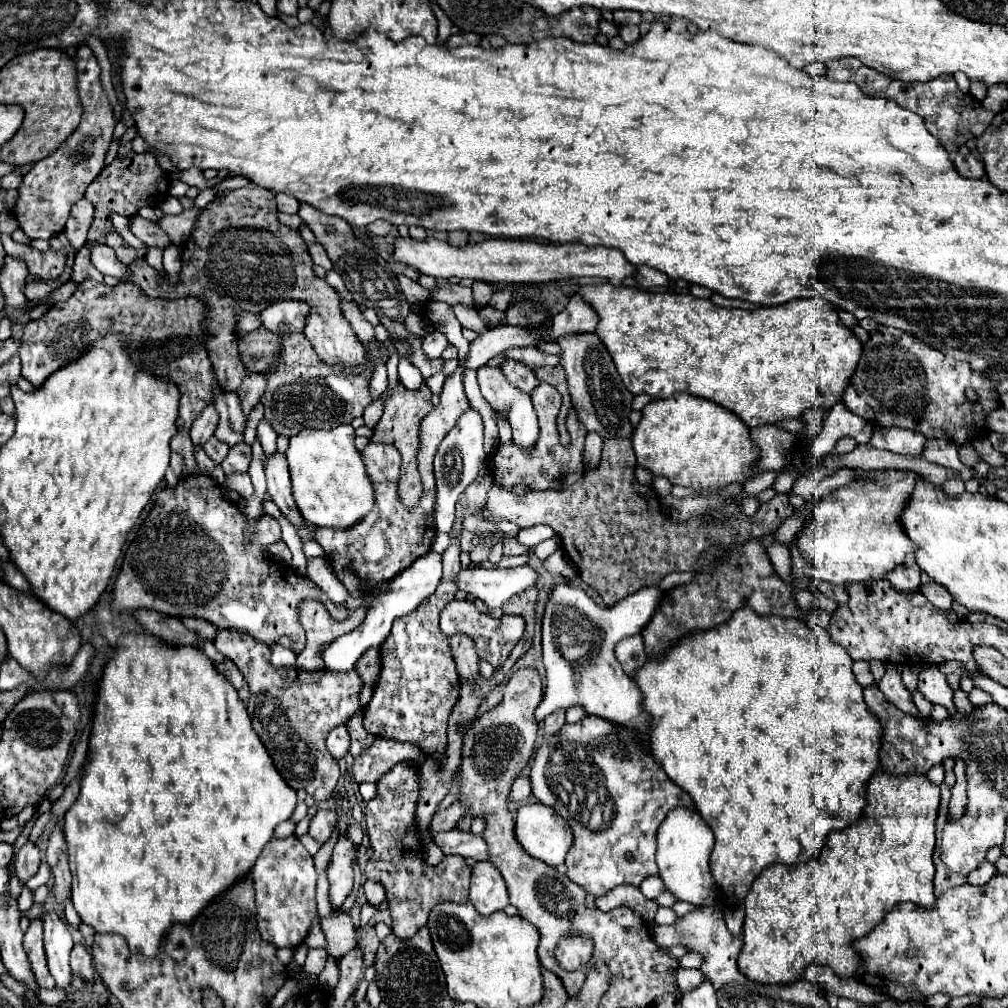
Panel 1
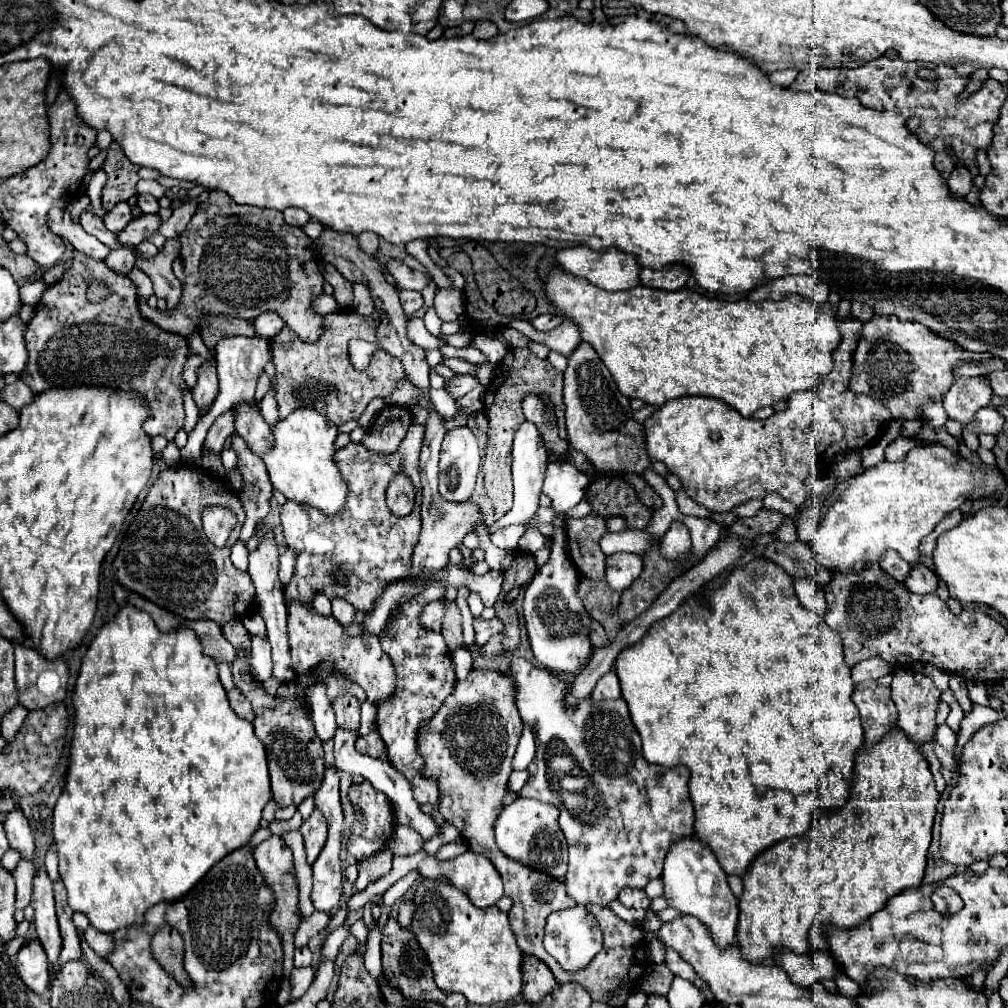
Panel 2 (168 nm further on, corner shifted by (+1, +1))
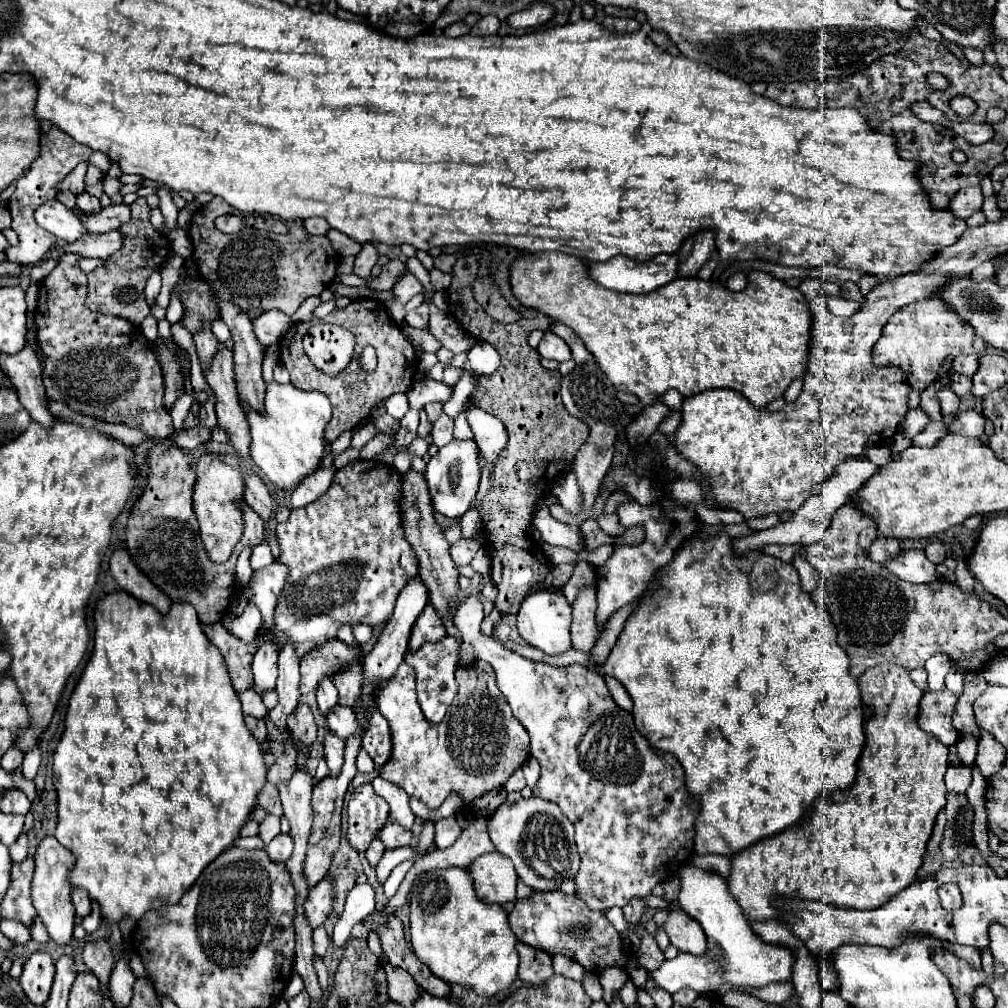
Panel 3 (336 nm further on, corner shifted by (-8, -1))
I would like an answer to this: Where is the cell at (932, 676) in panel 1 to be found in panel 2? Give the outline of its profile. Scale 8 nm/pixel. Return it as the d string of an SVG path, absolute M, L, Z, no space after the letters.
M941 724L937 726L937 742L951 754L951 758L955 760L957 764L957 758L955 758L955 746L957 746L957 732L951 730L947 724Z

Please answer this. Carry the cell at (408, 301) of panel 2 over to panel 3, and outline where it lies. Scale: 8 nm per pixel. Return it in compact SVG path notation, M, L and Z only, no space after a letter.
M422 304L416 310L406 314L406 324L412 328L426 328L428 326L428 306Z

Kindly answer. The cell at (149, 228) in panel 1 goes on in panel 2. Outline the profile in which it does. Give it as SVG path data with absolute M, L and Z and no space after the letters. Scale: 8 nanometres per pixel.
M127 202L117 204L111 212L105 214L105 226L111 232L123 232L131 220L133 220L133 212L131 212L131 206Z

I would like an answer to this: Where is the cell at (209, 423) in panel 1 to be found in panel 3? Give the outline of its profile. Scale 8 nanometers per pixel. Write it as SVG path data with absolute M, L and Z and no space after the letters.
M204 324L202 330L198 330L194 334L194 344L196 344L196 350L198 350L198 356L200 356L200 364L202 364L202 370L208 368L208 364L212 362L212 356L218 348L218 340L216 336L212 334L210 330L210 324Z

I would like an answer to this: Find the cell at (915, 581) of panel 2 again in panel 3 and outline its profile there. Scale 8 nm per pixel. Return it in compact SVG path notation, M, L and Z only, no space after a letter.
M904 550L902 556L894 556L894 560L886 560L882 564L902 580L914 582L914 584L924 584L932 582L936 578L936 566L924 556L922 550Z

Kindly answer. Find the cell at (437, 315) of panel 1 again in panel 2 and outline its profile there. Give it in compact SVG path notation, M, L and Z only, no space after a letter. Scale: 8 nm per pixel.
M439 290L435 292L435 310L443 322L453 322L465 310L463 290Z

